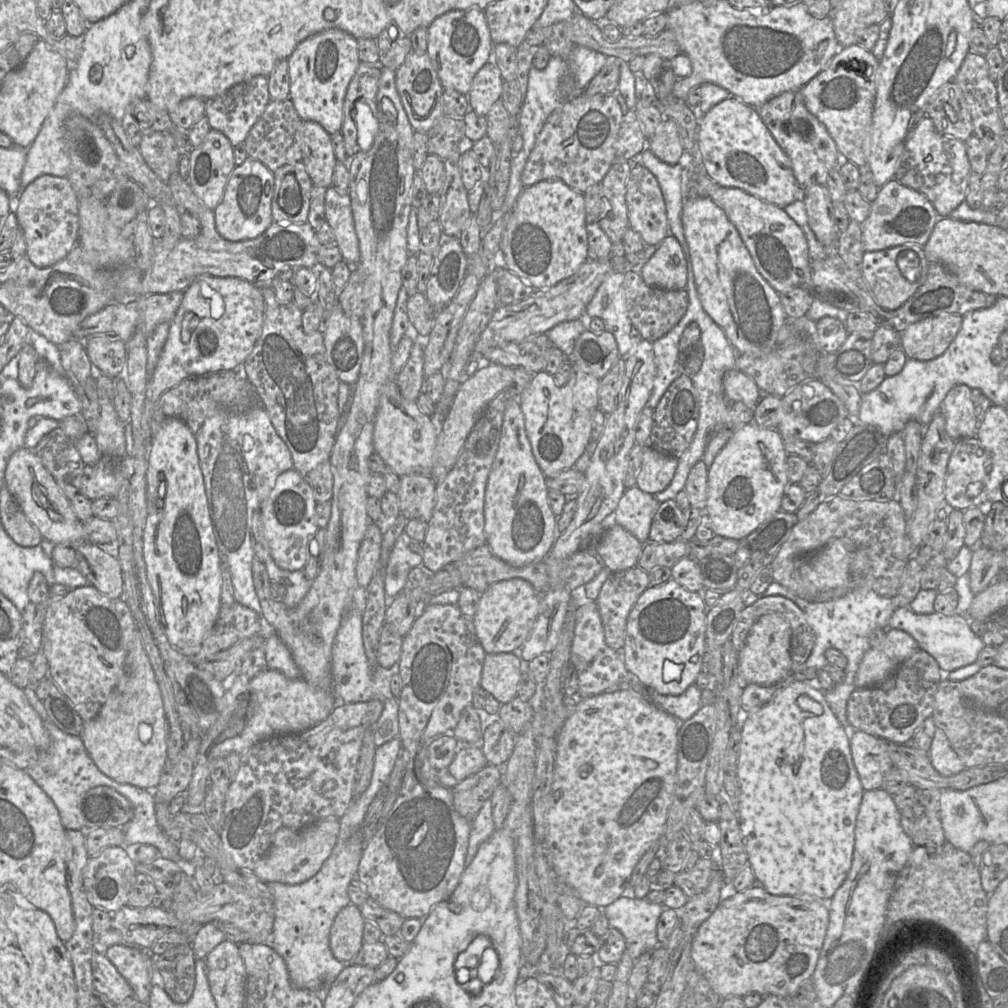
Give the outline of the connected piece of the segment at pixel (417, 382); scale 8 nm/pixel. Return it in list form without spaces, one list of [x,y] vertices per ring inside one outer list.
[[[413,343],[410,357],[396,377],[396,383],[403,398],[417,401],[423,391],[424,349],[418,343]]]

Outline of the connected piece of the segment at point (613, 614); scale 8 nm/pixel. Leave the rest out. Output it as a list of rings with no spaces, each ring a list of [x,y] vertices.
[[[638,566],[612,572],[604,582],[596,604],[610,648],[616,651],[624,648],[629,613],[649,586],[649,573]]]

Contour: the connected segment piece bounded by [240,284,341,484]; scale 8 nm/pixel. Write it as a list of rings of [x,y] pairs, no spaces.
[[[269,284],[261,285],[261,289],[265,303],[262,332],[240,369],[254,387],[259,405],[267,411],[277,434],[290,450],[293,468],[309,484],[311,471],[320,463],[330,461],[341,415],[338,409],[340,380],[327,362],[322,331],[306,334],[302,328],[303,311],[294,302],[280,303]]]

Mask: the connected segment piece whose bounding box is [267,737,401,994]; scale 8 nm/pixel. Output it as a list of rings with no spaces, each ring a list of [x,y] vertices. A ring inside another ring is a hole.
[[[399,737],[376,747],[371,781],[367,789],[353,798],[339,819],[340,830],[330,856],[319,871],[300,884],[269,882],[274,904],[274,926],[269,944],[283,958],[291,983],[299,989],[324,994],[346,964],[338,961],[330,949],[330,929],[337,913],[351,904],[348,885],[357,878],[364,837],[362,825],[368,807],[377,792],[386,784],[401,749]]]

